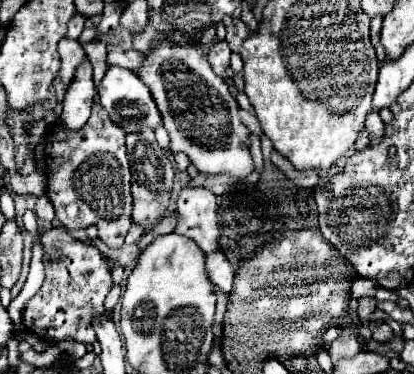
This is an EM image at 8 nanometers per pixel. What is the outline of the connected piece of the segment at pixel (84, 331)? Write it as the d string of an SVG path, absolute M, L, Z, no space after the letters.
M52 227L50 231L42 233L40 243L44 247L46 279L40 291L24 305L22 323L26 331L34 333L44 343L60 343L66 339L86 345L94 343L96 333L92 321L98 315L104 315L104 297L112 287L112 277L104 255L90 241L74 239L64 227Z

